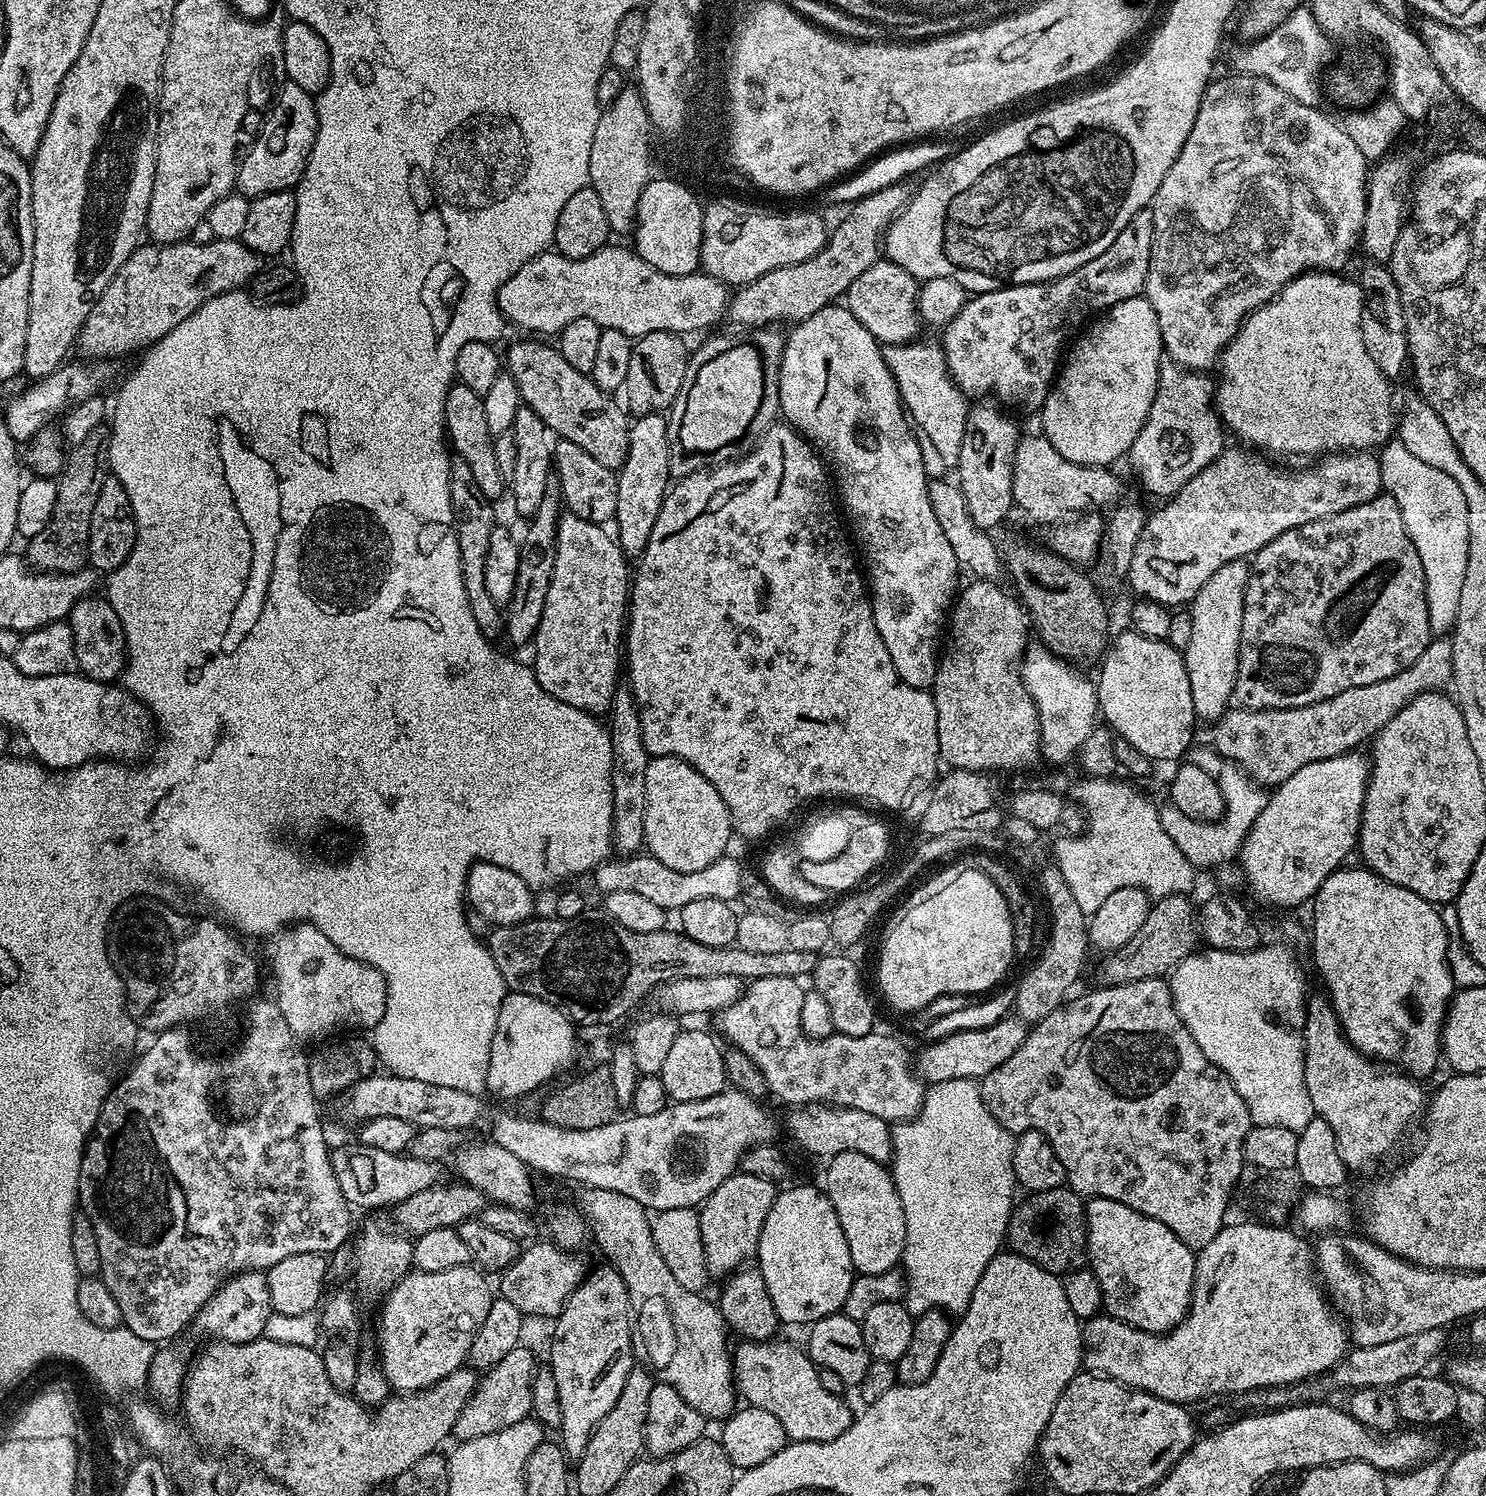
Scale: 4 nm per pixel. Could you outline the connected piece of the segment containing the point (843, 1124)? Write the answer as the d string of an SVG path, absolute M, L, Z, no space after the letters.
M810 1104L796 1106L788 1116L788 1132L812 1156L831 1158L843 1151L857 1151L868 1155L876 1163L887 1165L892 1159L892 1131L889 1121L878 1114L866 1114L866 1110L834 1108Z

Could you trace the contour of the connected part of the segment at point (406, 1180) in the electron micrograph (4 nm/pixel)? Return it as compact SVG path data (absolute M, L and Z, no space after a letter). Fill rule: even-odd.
M359 1142L333 1147L330 1155L334 1178L338 1178L338 1186L349 1205L355 1207L357 1204L360 1208L372 1208L368 1210L384 1210L387 1204L398 1206L406 1198L418 1194L418 1190L426 1190L438 1182L437 1165L431 1160L398 1152L386 1154L386 1150L374 1150L374 1146Z

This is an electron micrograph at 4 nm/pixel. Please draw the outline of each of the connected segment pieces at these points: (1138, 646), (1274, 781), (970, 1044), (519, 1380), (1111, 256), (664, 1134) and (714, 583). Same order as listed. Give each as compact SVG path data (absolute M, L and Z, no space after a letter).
M1135 630L1127 631L1117 640L1115 637L1111 641L1099 665L1100 680L1098 679L1096 684L1096 697L1100 703L1099 715L1103 723L1119 739L1130 742L1130 746L1142 750L1142 754L1146 754L1153 762L1176 759L1179 761L1193 747L1192 727L1197 727L1198 724L1194 710L1194 697L1190 694L1190 678L1186 670L1184 653L1181 649L1169 644L1167 640L1146 638Z
M1434 638L1426 646L1422 654L1406 670L1394 674L1394 678L1382 678L1382 682L1370 682L1370 686L1354 686L1350 690L1342 690L1342 694L1334 694L1334 698L1326 698L1322 702L1314 702L1297 708L1267 708L1266 710L1250 710L1239 706L1229 707L1228 711L1215 721L1210 744L1225 761L1237 764L1261 786L1275 786L1286 782L1302 766L1319 760L1329 760L1335 756L1359 749L1360 743L1371 741L1377 732L1398 714L1416 696L1424 692L1439 692L1447 689L1452 683L1454 670L1454 654L1452 641L1448 638Z
M1008 1014L996 1024L986 1026L984 1029L966 1030L941 1040L925 1043L920 1053L915 1053L914 1067L921 1080L929 1085L950 1082L951 1080L979 1081L990 1070L998 1070L1018 1046L1028 1037L1028 1028L1023 1020L1015 1015Z
M527 1346L510 1350L502 1362L487 1369L479 1377L474 1394L466 1406L462 1406L462 1414L456 1422L454 1436L457 1441L482 1438L486 1434L494 1434L498 1430L506 1430L506 1426L514 1426L514 1422L522 1422L532 1416L530 1390L532 1380L536 1377L538 1361L532 1357Z
M1146 207L1134 214L1134 218L1130 218L1122 234L1118 234L1118 238L1114 238L1114 242L1110 242L1110 246L1106 246L1098 258L1090 258L1090 262L1078 266L1078 270L1059 276L1056 280L1044 280L1041 284L1010 284L993 292L977 292L965 299L962 310L958 310L954 319L942 328L945 366L953 384L968 398L988 398L993 392L997 401L1005 400L1000 401L1005 405L1043 405L1044 399L1048 397L1048 389L1058 375L1058 361L1061 359L1064 339L1068 335L1071 337L1093 314L1103 313L1118 302L1126 302L1126 298L1134 298L1143 293L1146 274L1150 270L1153 238L1152 210Z
M725 1090L714 1094L710 1098L702 1098L698 1102L682 1102L681 1104L672 1102L667 1108L658 1110L658 1114L628 1114L628 1117L617 1118L610 1121L606 1126L594 1126L594 1130L566 1130L562 1126L554 1126L550 1122L528 1116L511 1116L510 1113L504 1112L501 1116L496 1116L492 1120L492 1133L490 1139L492 1143L502 1146L505 1150L510 1150L510 1154L514 1154L522 1161L533 1173L541 1172L544 1176L561 1176L564 1180L573 1180L576 1186L586 1188L601 1188L602 1190L614 1190L618 1194L626 1194L626 1198L634 1198L634 1202L638 1202L645 1210L651 1210L653 1213L662 1210L674 1210L675 1208L695 1208L699 1209L706 1198L710 1198L710 1194L714 1194L714 1190L718 1190L718 1186L722 1186L722 1182L726 1178L730 1178L736 1173L740 1166L740 1160L755 1146L755 1144L767 1144L773 1138L776 1132L776 1120L760 1105L761 1101L754 1096L747 1096L744 1092L735 1090Z
M773 423L771 428L765 430L764 435L761 436L751 452L741 455L727 464L717 464L707 470L698 470L689 476L681 476L669 487L662 502L662 510L658 510L658 522L654 522L654 530L650 530L650 542L646 542L646 550L643 556L639 557L637 563L640 565L637 568L635 565L634 575L630 580L630 607L626 612L626 676L628 672L626 684L632 689L642 718L642 742L646 742L649 757L673 756L682 758L690 766L694 766L694 770L698 770L698 774L702 774L702 778L706 778L706 782L710 782L710 786L714 786L714 790L718 790L718 794L722 794L722 802L726 802L726 810L730 810L735 835L737 837L745 836L748 840L760 840L763 836L770 835L799 804L804 804L807 800L816 800L819 796L857 796L860 800L869 800L870 803L881 804L884 808L903 809L912 796L925 791L937 779L936 764L941 763L938 750L938 714L934 706L934 698L931 691L903 684L900 681L898 670L894 670L894 658L890 658L890 650L886 650L886 642L882 642L882 634L878 634L878 630L874 626L870 592L866 587L866 580L862 575L857 553L854 548L854 553L852 553L852 548L848 545L849 533L842 523L842 516L838 511L833 489L830 484L830 489L828 489L827 480L829 484L829 469L816 449L787 423Z

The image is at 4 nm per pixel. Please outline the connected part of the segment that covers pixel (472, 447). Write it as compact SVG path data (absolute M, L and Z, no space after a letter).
M459 382L453 383L452 389L446 394L444 427L451 451L459 460L466 462L466 466L470 466L470 471L474 474L474 482L478 482L482 494L486 494L488 500L499 501L498 498L503 492L505 495L506 482L498 471L498 462L494 459L494 437L490 426L486 426L484 397L474 394L470 386Z

